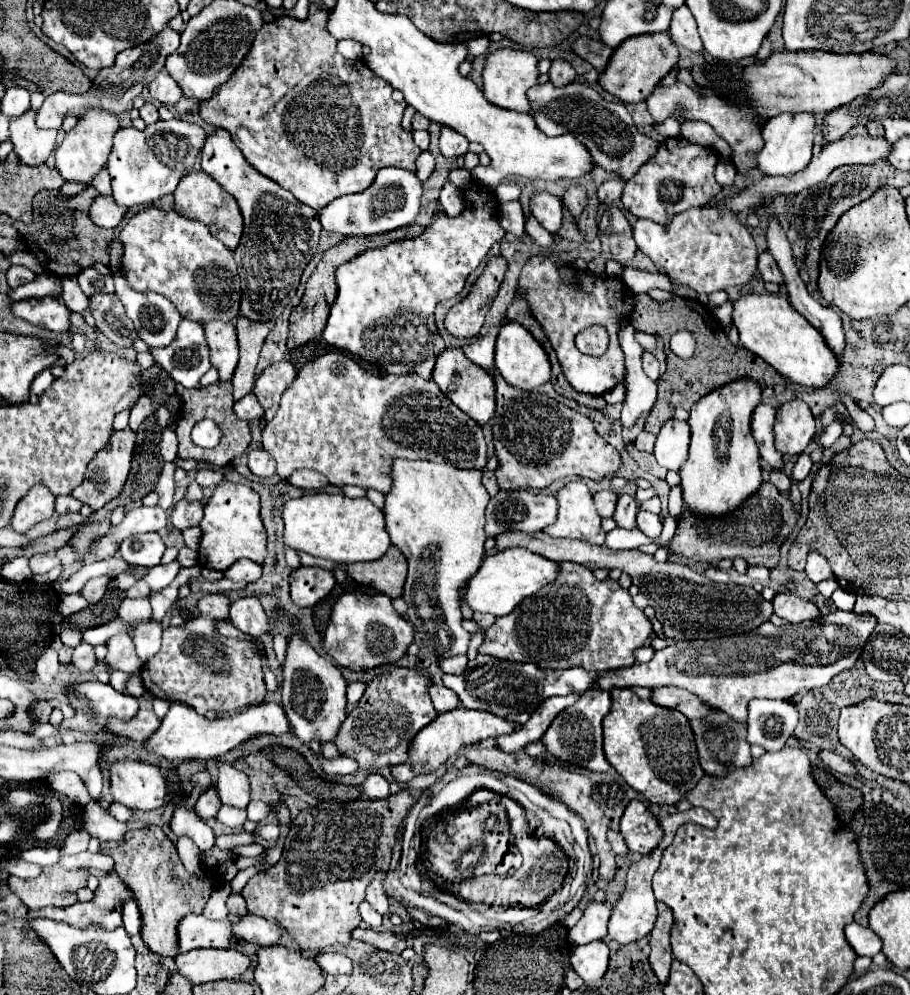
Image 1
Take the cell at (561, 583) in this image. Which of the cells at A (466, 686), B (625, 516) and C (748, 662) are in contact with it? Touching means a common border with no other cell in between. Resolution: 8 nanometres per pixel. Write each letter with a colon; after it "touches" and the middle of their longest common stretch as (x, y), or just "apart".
A: touches (536, 663)
B: apart
C: touches (615, 668)

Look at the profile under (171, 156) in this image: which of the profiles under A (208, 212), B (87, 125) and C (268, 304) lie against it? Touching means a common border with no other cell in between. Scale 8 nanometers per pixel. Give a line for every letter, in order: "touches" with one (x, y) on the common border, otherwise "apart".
A: touches (179, 180)
B: touches (111, 147)
C: touches (202, 145)

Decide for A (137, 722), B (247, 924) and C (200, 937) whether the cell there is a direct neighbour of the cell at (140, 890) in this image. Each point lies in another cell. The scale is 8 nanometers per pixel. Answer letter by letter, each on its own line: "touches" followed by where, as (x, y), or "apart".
A: apart
B: apart
C: touches (177, 926)

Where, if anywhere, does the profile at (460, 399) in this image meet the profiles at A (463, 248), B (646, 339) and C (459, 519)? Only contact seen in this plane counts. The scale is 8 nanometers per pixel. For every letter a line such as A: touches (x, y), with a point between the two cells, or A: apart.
A: touches (436, 361)
B: apart
C: apart

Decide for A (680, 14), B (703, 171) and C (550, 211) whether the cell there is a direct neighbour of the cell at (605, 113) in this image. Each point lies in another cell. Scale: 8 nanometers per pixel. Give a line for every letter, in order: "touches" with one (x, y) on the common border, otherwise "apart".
A: apart
B: touches (644, 163)
C: apart

